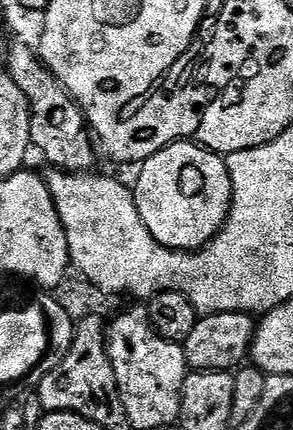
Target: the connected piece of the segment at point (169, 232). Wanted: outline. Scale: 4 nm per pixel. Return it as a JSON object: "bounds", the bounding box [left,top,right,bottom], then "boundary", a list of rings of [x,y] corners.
{"bounds":[142,141,232,251],"boundary":[[[181,141],[145,159],[142,170],[148,174],[146,222],[157,241],[171,251],[198,251],[216,238],[232,207],[232,182],[225,156],[207,151],[195,141]]]}

